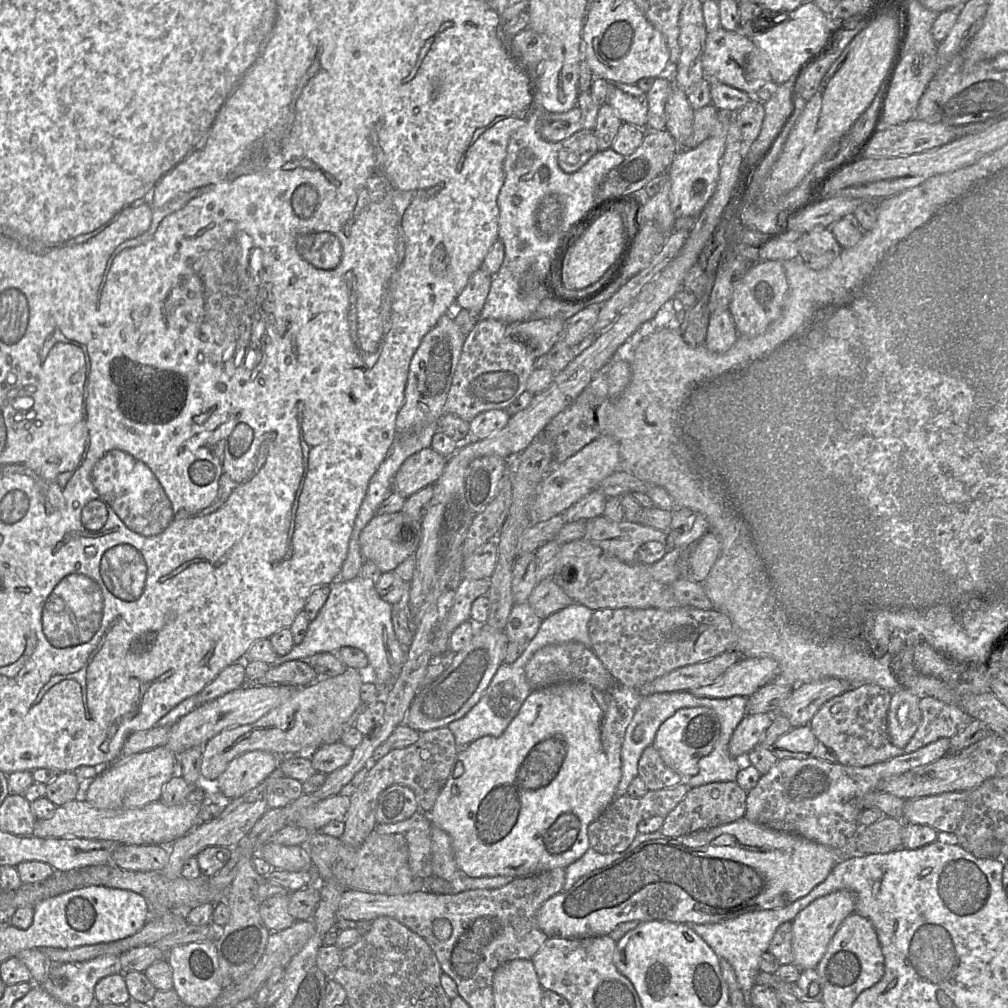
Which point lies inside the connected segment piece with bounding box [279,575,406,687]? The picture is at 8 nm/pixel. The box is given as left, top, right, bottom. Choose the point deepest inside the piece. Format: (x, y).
(354, 615)

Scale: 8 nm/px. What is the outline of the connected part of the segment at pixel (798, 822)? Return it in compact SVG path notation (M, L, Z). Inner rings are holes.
M942 738L915 752L900 754L868 766L847 766L809 758L778 759L758 783L747 792L744 818L777 831L798 834L809 840L839 848L860 828L861 809L857 800L877 790L883 779L906 773L939 760L950 753L950 739Z

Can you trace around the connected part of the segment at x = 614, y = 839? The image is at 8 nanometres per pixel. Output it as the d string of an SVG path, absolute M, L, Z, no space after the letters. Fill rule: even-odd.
M684 781L674 787L649 790L643 797L632 798L623 795L614 798L606 810L588 826L590 847L602 854L613 854L625 851L638 834L638 824L653 816L665 817L690 791L691 787Z

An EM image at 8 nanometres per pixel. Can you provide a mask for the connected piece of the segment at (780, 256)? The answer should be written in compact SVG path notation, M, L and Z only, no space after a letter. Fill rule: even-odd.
M786 230L772 236L760 247L759 261L775 260L784 262L800 257L799 241L802 232Z

